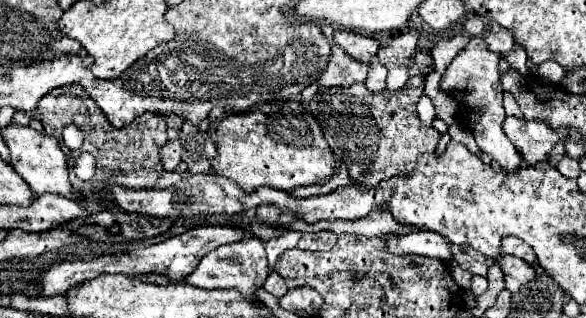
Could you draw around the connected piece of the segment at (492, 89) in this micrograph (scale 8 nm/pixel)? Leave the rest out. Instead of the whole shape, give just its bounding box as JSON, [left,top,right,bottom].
[441,38,523,172]

